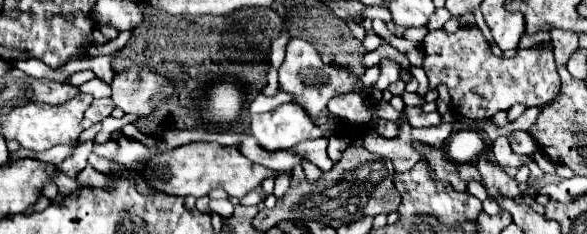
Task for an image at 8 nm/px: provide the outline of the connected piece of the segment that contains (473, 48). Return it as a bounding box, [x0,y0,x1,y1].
[423,26,561,120]

